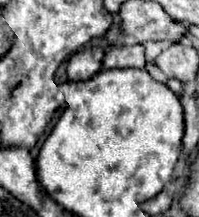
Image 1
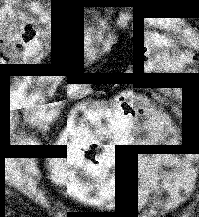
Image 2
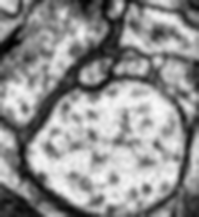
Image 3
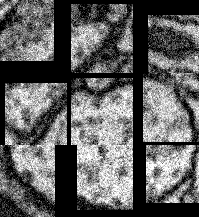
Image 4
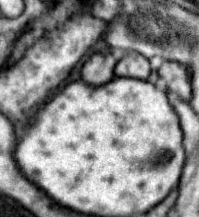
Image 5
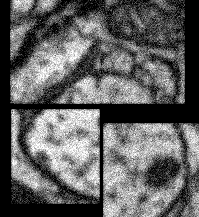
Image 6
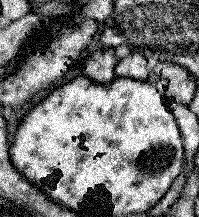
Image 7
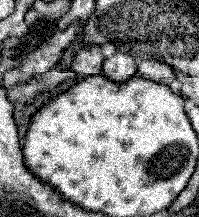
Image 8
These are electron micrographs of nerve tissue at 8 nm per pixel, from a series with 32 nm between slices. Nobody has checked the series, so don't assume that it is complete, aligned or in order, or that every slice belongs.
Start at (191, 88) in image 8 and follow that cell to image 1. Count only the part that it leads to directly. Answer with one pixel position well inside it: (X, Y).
(180, 61)

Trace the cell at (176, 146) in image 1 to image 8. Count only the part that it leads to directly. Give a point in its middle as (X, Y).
(127, 150)

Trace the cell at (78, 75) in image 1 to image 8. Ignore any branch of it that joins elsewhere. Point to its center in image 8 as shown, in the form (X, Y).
(88, 63)

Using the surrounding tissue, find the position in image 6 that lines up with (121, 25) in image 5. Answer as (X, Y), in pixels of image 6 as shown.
(106, 20)

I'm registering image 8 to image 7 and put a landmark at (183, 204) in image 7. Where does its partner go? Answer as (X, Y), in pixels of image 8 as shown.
(197, 205)

